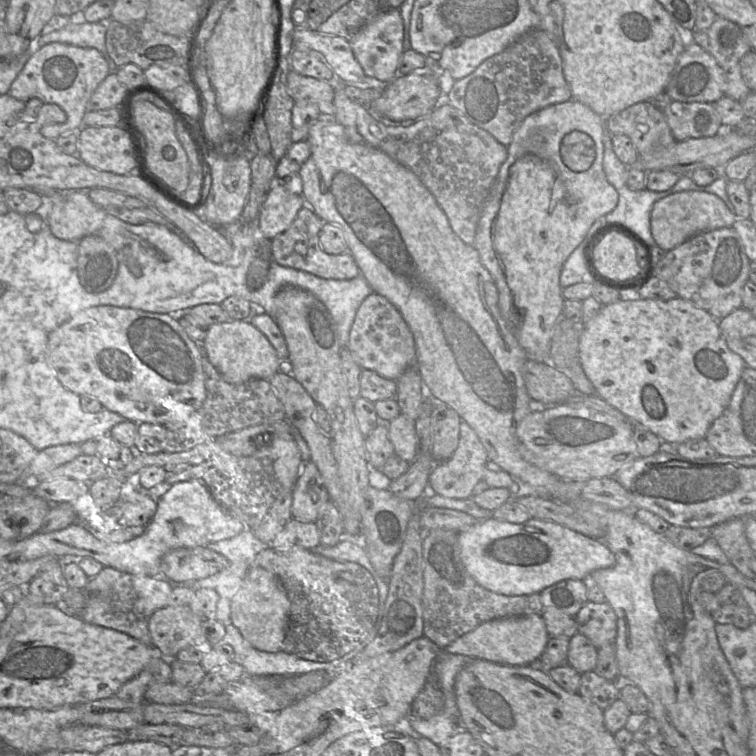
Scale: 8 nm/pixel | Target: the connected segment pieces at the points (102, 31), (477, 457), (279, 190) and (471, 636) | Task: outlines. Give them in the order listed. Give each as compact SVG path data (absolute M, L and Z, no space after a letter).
M71 17L69 24L49 34L39 35L29 44L29 53L50 43L64 43L82 48L94 48L106 60L109 74L116 73L117 66L106 49L106 22L86 22L80 17Z
M460 422L457 448L446 462L435 464L428 478L428 493L455 501L471 500L474 486L482 481L487 469L488 459L480 440L466 424Z
M276 181L268 191L258 215L259 229L263 236L272 240L283 233L305 205L302 195L289 192L281 181Z
M541 614L492 620L458 637L438 653L501 666L527 666L538 661L549 640Z

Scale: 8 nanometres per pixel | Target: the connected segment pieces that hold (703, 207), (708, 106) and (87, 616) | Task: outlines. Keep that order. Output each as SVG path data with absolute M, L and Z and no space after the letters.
M682 190L669 194L653 204L650 212L650 229L658 246L669 251L698 233L731 227L736 219L736 215L716 194Z
M672 101L662 111L675 141L711 137L724 129L713 103Z
M108 566L88 582L88 600L80 616L89 623L115 628L145 643L153 643L149 621L172 600L174 586L166 578L127 573Z

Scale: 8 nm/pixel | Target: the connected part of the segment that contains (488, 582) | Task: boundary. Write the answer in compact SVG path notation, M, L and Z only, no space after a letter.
M494 518L478 521L458 532L455 559L460 571L475 587L499 597L519 597L538 594L560 581L587 581L596 570L610 568L615 555L602 542L584 536L550 520L529 519L523 524L512 524Z

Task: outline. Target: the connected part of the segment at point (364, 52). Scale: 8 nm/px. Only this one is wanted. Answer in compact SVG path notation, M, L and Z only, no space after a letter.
M399 8L379 13L352 37L353 54L366 76L388 83L398 75L398 65L404 53L403 37L403 19Z

